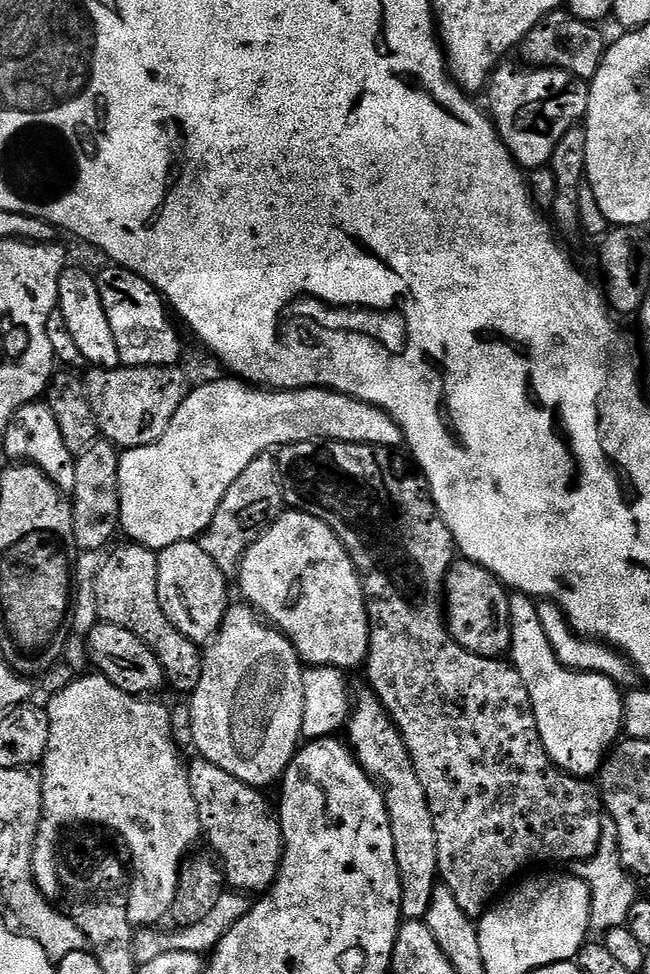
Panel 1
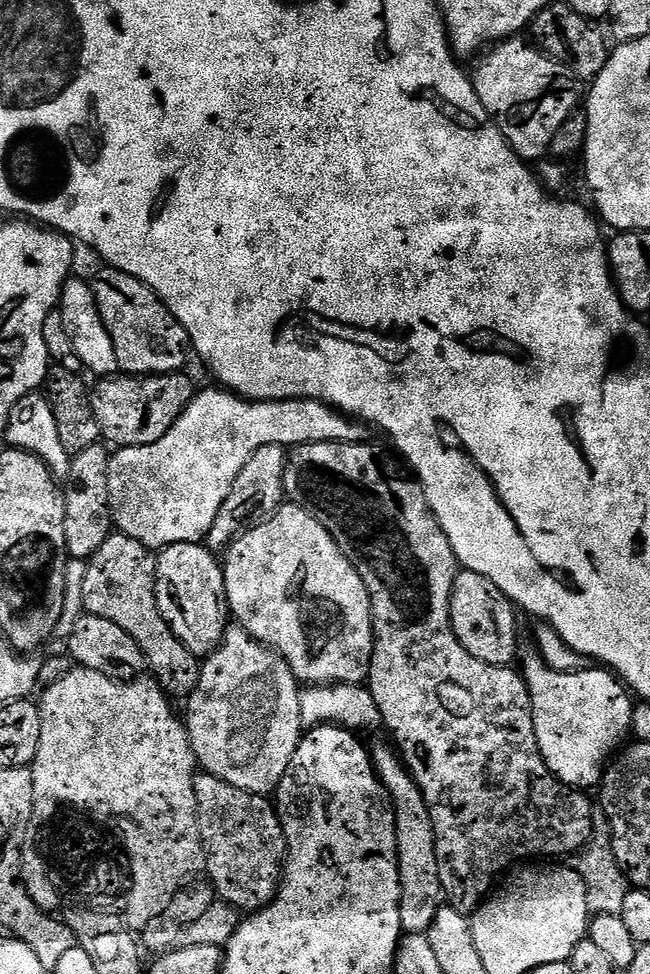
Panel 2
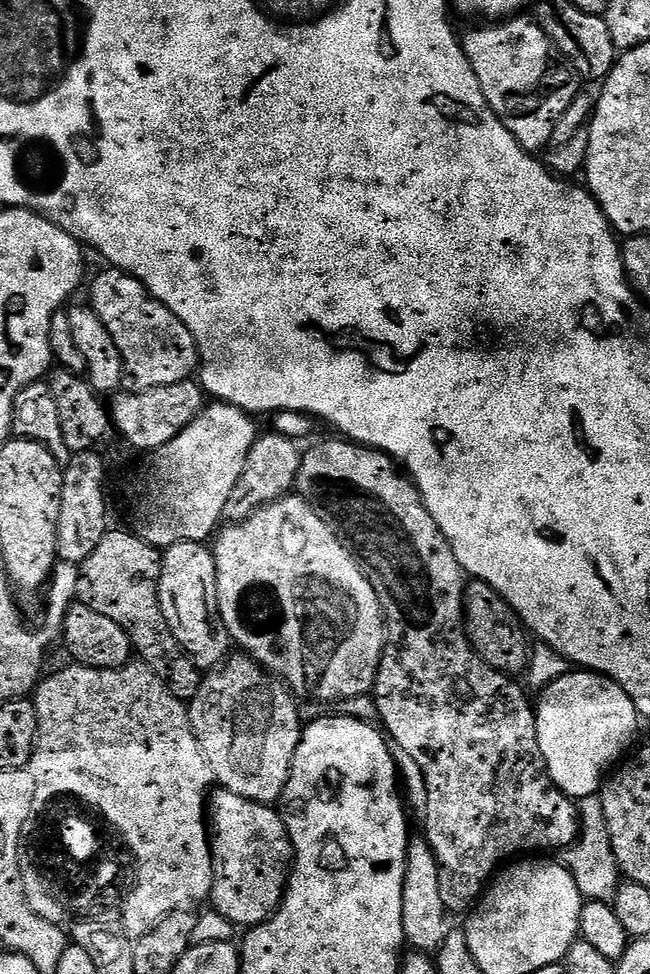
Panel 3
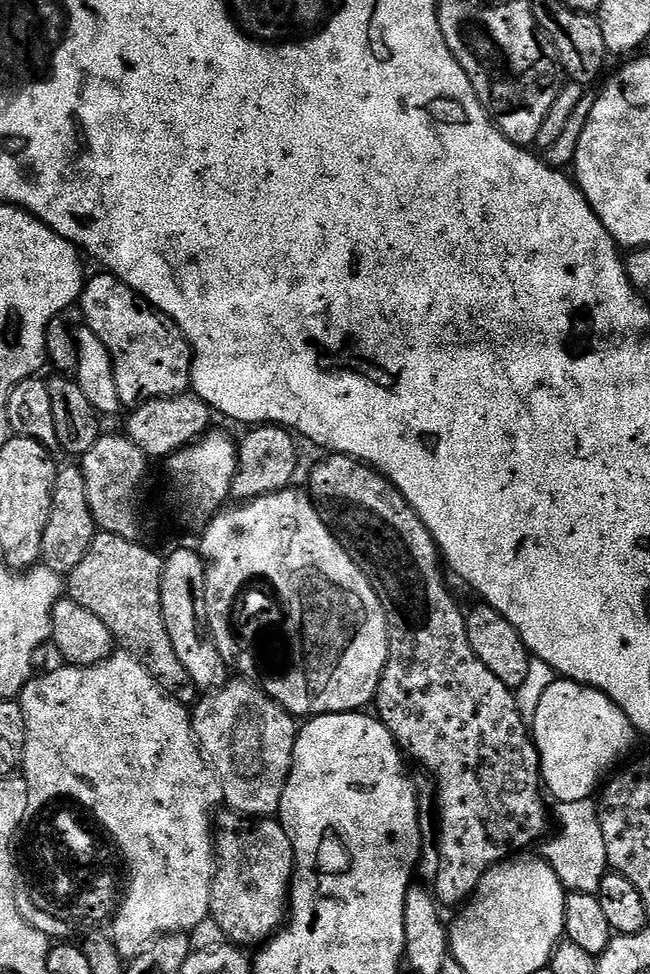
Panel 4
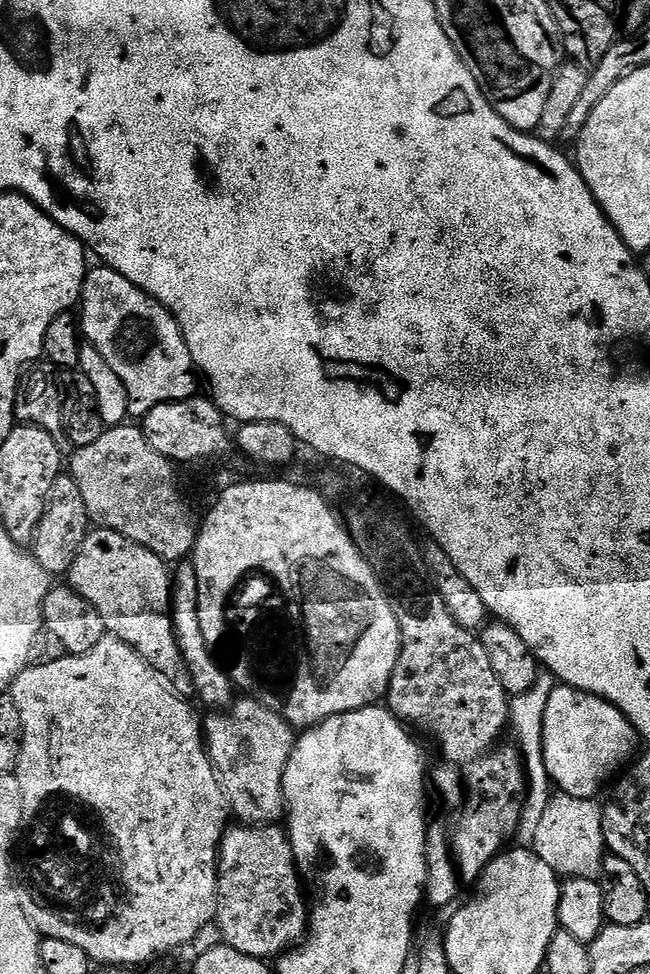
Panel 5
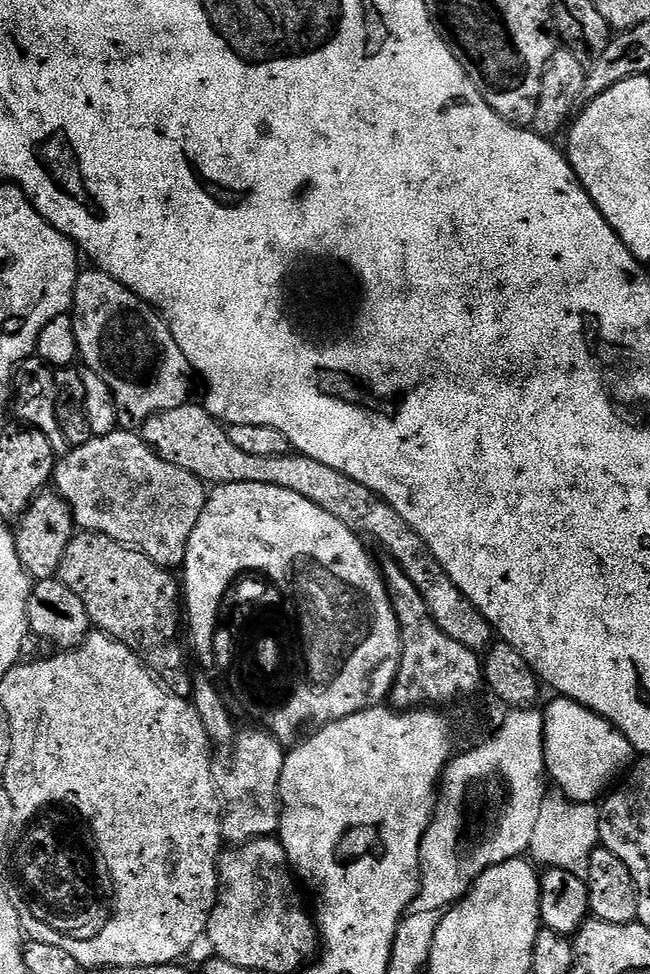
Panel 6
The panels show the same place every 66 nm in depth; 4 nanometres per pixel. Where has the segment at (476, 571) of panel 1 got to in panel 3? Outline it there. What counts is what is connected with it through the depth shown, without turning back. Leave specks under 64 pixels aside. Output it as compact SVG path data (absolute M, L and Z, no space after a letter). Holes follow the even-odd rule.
M472 582L467 585L464 598L464 631L476 655L488 663L494 671L503 672L505 676L512 678L517 675L515 672L523 673L527 669L530 644L524 641L525 629L518 623L515 612L488 584Z

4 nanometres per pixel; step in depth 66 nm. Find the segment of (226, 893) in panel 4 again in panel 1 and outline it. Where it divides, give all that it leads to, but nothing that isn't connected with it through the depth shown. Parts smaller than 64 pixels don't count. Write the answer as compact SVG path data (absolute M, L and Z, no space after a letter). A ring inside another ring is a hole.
M203 758L187 765L190 789L197 802L203 839L216 851L229 889L243 894L263 894L272 887L284 856L284 838L280 835L277 813L268 805L265 793L226 774Z

